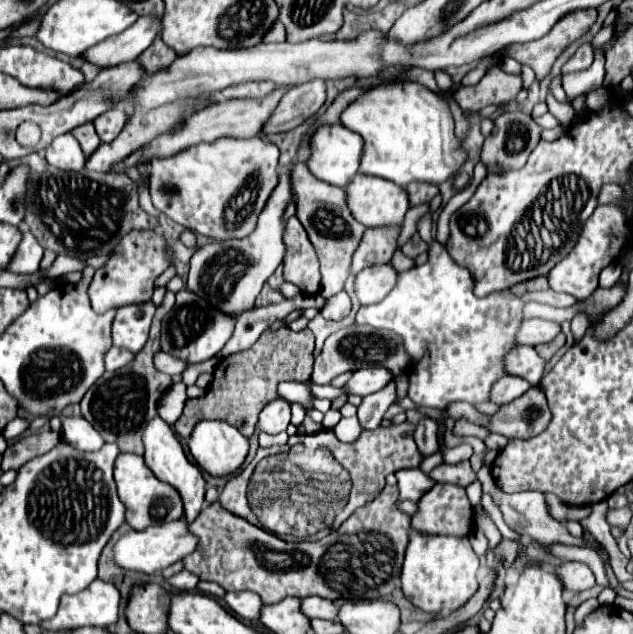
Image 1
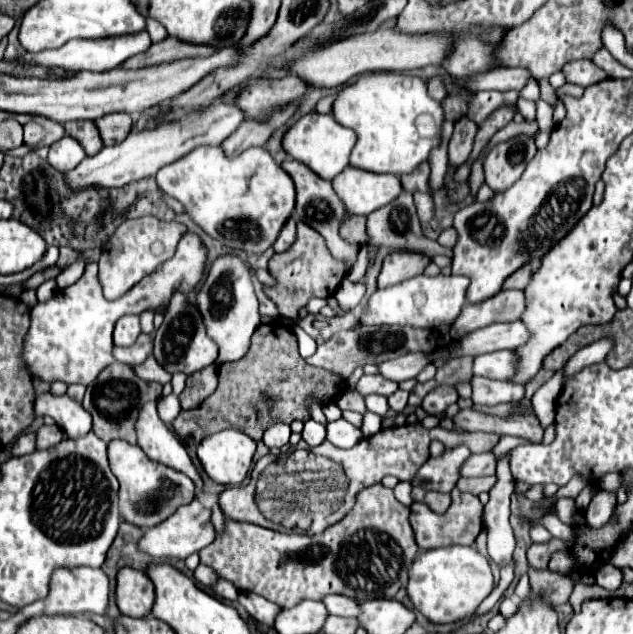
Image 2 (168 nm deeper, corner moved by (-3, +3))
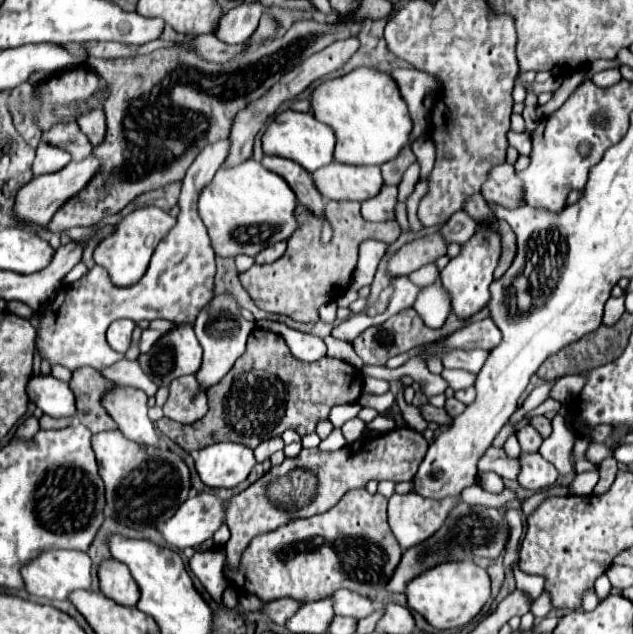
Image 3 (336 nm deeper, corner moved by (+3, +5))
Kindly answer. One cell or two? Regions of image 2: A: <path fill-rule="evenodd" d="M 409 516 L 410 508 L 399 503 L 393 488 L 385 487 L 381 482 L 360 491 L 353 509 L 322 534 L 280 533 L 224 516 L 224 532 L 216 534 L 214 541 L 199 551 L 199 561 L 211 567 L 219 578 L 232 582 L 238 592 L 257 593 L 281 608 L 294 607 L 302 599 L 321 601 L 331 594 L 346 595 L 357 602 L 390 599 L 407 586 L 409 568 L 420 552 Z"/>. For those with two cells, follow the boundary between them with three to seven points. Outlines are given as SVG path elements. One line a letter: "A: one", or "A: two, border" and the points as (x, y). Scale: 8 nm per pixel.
A: one

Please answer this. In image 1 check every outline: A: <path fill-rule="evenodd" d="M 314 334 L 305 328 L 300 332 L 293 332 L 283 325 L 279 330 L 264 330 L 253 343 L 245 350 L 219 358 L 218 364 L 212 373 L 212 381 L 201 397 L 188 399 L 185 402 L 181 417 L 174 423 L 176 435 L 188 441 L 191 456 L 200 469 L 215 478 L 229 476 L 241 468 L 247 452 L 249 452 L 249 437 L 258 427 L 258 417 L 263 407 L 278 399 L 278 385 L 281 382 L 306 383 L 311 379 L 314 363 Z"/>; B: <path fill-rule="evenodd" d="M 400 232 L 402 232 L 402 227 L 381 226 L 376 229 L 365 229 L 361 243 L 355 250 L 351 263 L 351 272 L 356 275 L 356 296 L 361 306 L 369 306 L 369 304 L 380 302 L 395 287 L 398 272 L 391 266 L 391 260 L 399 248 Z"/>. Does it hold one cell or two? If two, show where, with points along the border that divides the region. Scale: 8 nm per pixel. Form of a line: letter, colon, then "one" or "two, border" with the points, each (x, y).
A: two, border (247, 438), (227, 421), (203, 419), (194, 426), (188, 440)
B: two, border (390, 263), (382, 262), (369, 265), (356, 275)

